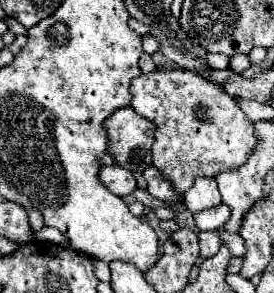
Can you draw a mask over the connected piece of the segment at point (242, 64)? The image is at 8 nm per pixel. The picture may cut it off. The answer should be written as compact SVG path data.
M236 54L236 56L232 56L232 60L230 60L230 68L236 70L236 72L244 72L244 70L248 70L250 66L252 66L252 62L250 62L250 58L248 58L246 54Z

